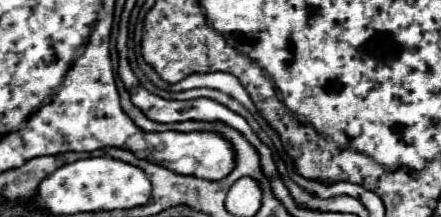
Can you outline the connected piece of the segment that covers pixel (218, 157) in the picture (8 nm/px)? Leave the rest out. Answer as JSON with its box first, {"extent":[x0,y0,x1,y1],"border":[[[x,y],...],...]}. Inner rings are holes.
{"extent":[140,131,234,181],"border":[[[164,131],[164,133],[144,133],[144,139],[148,143],[148,155],[140,159],[162,165],[178,175],[192,175],[192,177],[206,179],[206,181],[220,181],[234,169],[232,145],[216,133]]]}

